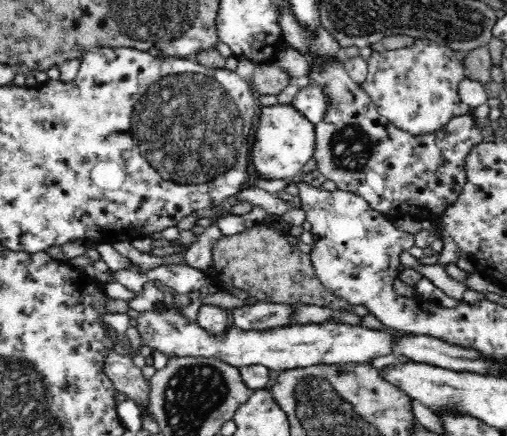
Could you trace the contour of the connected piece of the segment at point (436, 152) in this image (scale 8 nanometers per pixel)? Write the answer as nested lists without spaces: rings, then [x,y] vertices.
[[[342,56],[335,58],[325,69],[317,69],[315,61],[312,64],[310,84],[319,84],[331,97],[331,106],[327,108],[325,118],[315,124],[315,136],[319,140],[313,158],[317,161],[317,169],[336,184],[337,194],[355,192],[365,197],[370,206],[384,214],[387,218],[410,216],[422,221],[438,220],[447,208],[457,202],[463,194],[467,175],[467,158],[471,150],[484,141],[484,130],[475,126],[471,114],[457,116],[441,130],[433,134],[413,136],[391,124],[381,116],[377,105],[363,90],[361,84],[353,81],[343,69]]]

